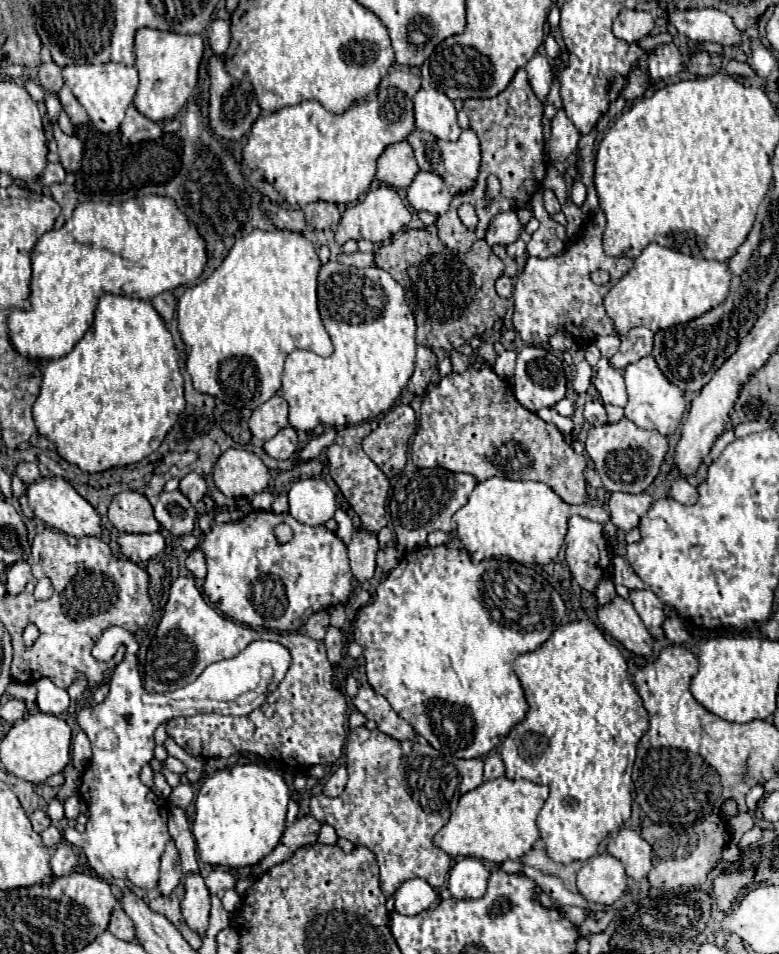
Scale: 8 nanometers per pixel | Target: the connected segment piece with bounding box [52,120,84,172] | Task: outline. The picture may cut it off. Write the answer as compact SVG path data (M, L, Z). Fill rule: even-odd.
M52 122L54 138L58 142L58 154L60 154L60 164L66 168L66 172L76 172L82 160L82 142L76 136L68 136L60 130L58 122Z

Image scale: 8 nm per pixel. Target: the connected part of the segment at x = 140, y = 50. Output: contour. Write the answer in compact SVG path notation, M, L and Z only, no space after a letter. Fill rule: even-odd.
M140 28L136 32L136 70L140 74L140 84L134 96L134 106L154 122L172 120L198 84L202 56L204 38L200 34L176 34Z

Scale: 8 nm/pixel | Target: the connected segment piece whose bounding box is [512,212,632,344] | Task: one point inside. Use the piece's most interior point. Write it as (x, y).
(551, 294)

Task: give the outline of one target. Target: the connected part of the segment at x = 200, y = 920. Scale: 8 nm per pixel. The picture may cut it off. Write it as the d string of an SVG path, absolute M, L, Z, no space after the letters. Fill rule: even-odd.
M186 874L184 878L184 900L182 912L186 924L198 932L200 936L206 934L208 928L208 912L210 912L210 894L200 874Z

